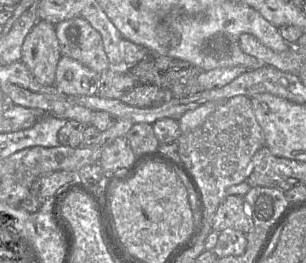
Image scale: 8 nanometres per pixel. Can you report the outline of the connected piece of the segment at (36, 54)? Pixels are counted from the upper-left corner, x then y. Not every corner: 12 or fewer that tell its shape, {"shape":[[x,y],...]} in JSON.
{"shape":[[39,20],[21,61],[53,86],[61,57],[55,25]]}

